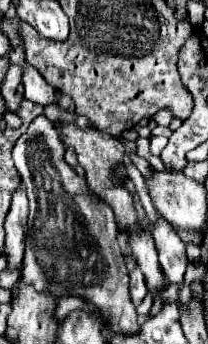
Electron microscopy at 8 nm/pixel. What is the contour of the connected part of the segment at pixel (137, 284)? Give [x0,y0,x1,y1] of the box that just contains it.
[129,269,147,307]

